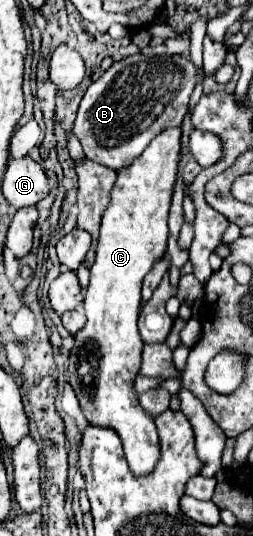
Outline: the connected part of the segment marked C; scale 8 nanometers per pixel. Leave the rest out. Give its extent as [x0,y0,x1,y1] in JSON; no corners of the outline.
[68,128,182,476]

